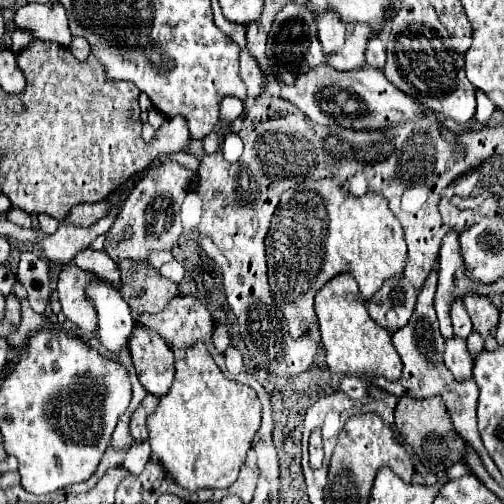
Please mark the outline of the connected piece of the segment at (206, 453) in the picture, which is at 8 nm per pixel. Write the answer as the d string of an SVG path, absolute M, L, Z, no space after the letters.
M203 342L187 348L185 354L183 360L175 362L175 380L169 394L159 400L157 410L147 420L151 454L189 492L229 488L253 446L261 424L261 404L253 388L223 376Z

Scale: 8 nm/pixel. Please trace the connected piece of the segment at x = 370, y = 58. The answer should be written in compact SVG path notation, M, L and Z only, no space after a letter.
M375 38L375 40L369 42L365 56L367 56L367 64L371 68L379 68L379 70L385 68L385 58L387 56L385 56L385 46L383 46L383 42L379 38Z

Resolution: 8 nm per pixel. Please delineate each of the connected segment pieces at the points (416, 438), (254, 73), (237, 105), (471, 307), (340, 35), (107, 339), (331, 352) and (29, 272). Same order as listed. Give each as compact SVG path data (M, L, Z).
M407 396L399 398L395 408L395 428L401 434L403 442L409 444L413 452L425 460L425 466L429 472L435 472L437 476L441 476L449 466L463 462L463 452L467 450L467 444L453 430L445 404L439 396L425 398L425 400L411 400Z
M241 52L241 68L239 68L239 76L245 82L247 88L247 98L255 98L261 94L263 86L265 86L265 78L257 66L257 62L251 58L249 52Z
M223 98L219 108L219 124L233 124L243 112L243 102L239 98Z
M467 294L463 298L463 304L465 304L465 310L473 322L473 330L481 336L487 336L491 326L495 326L499 320L499 310L485 296Z
M325 12L319 16L317 30L319 30L319 42L323 44L323 52L327 56L331 56L331 54L339 52L339 48L343 48L345 26L339 22L339 18L333 12Z
M95 284L87 288L87 296L93 302L99 316L99 340L115 356L129 348L135 320L127 302L107 284Z
M341 274L335 276L331 284L325 284L323 290L319 290L315 296L315 312L319 318L319 332L325 346L327 364L333 372L355 374L365 380L371 380L373 376L387 378L391 382L399 380L399 376L403 374L401 358L391 344L389 332L385 328L379 328L369 318L353 276Z
M23 252L17 266L17 282L25 286L31 308L43 314L49 306L49 264L33 252Z

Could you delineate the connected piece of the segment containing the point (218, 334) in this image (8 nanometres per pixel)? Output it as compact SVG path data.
M215 326L215 330L213 330L213 346L221 354L227 350L227 346L229 346L229 334L227 334L225 326Z

